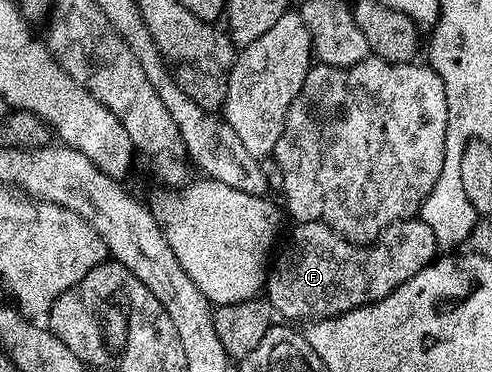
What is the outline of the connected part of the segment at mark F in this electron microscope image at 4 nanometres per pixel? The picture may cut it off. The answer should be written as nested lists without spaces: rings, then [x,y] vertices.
[[[421,217],[402,219],[399,223],[393,223],[381,238],[369,245],[349,243],[342,236],[335,235],[333,229],[323,223],[299,223],[293,229],[295,231],[290,244],[277,252],[269,269],[264,295],[275,316],[283,315],[286,318],[283,320],[293,321],[295,324],[335,319],[352,310],[369,307],[371,303],[379,303],[400,285],[416,277],[416,273],[420,273],[440,255],[436,237]]]

